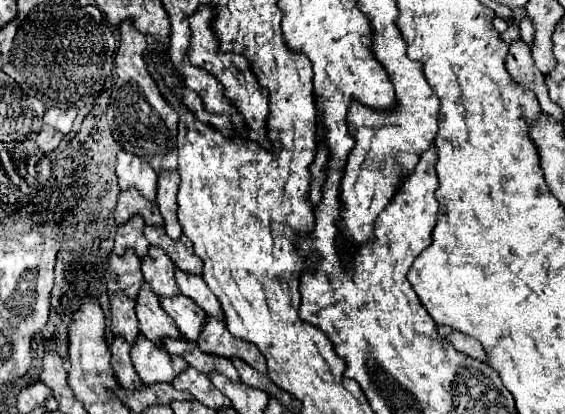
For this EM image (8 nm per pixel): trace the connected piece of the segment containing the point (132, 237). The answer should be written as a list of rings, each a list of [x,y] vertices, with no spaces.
[[[134,215],[132,221],[118,225],[116,239],[114,239],[114,251],[118,255],[122,255],[126,247],[132,247],[136,251],[136,255],[144,257],[144,253],[148,251],[148,245],[150,243],[144,237],[144,219],[140,215]]]

